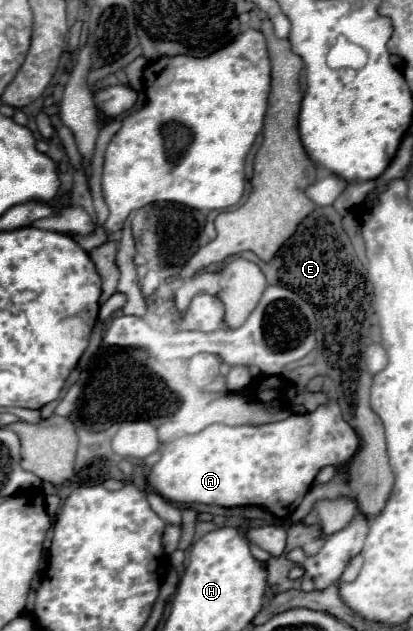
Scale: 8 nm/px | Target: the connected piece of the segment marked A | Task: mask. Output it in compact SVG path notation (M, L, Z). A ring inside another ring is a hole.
M327 400L327 404L317 406L313 412L291 414L281 422L259 426L211 424L196 432L193 436L183 436L163 446L161 460L151 468L149 474L149 484L153 486L153 490L169 502L199 502L223 508L261 506L277 518L287 518L303 502L321 468L333 466L335 470L341 470L353 458L353 452L357 452L355 432L353 428L349 428L349 422L345 422L345 418L341 416L337 400Z

